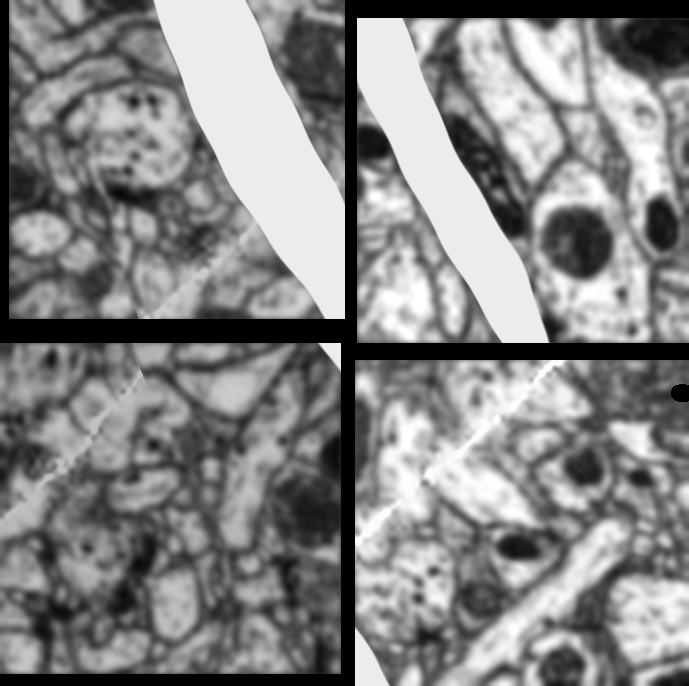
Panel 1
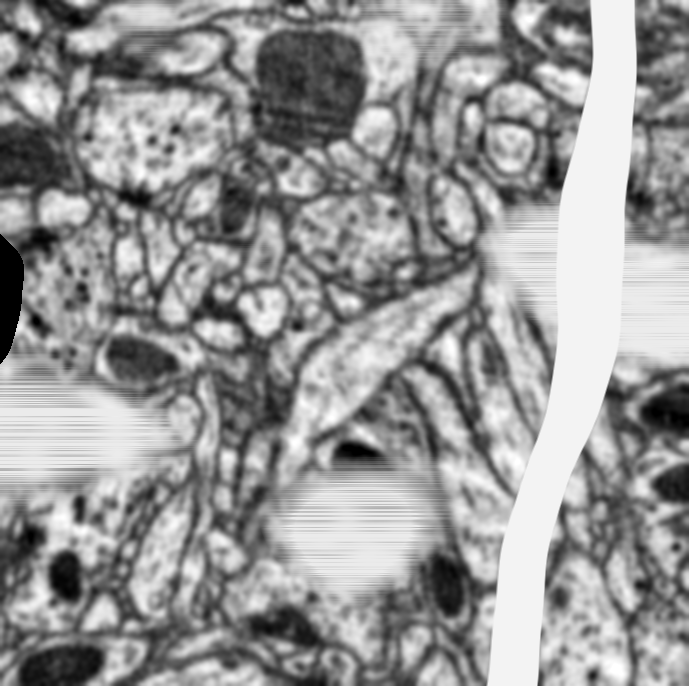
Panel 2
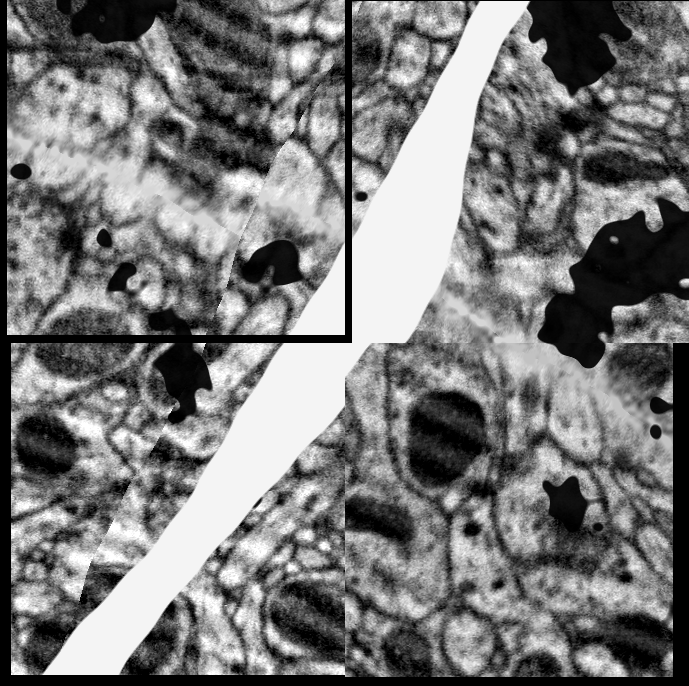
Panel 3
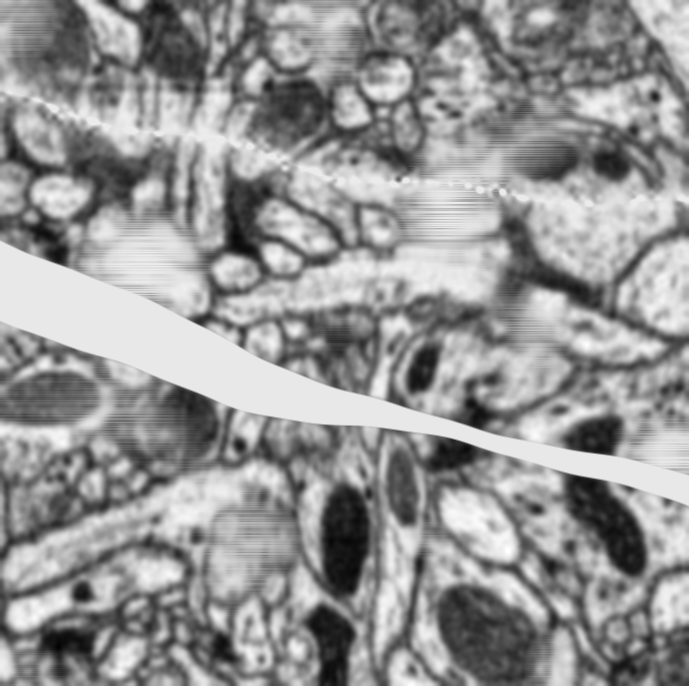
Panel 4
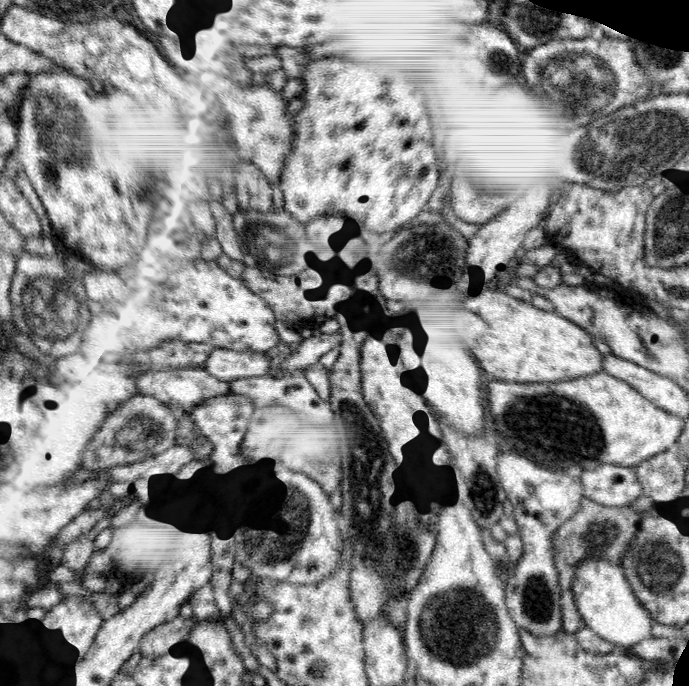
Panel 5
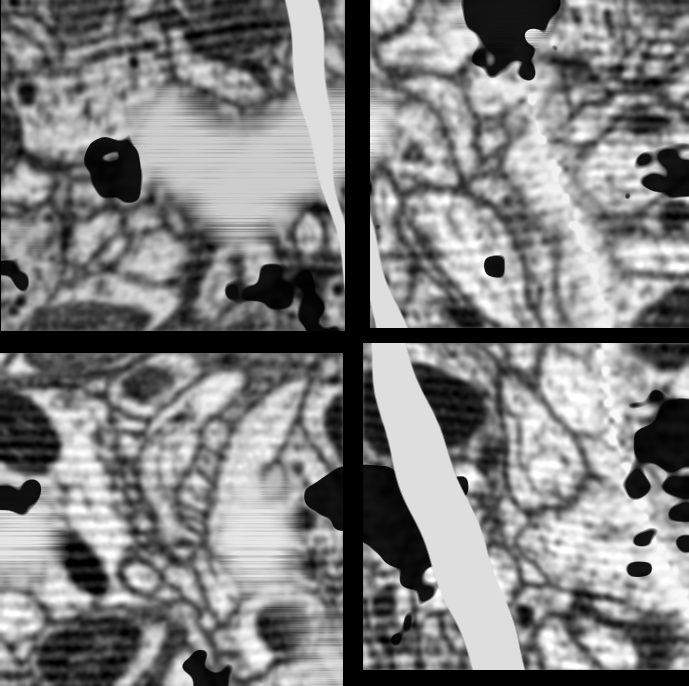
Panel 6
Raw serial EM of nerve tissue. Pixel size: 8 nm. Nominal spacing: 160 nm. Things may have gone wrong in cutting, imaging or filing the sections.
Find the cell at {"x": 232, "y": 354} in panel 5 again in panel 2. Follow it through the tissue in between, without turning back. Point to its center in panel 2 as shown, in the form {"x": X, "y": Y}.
{"x": 261, "y": 310}

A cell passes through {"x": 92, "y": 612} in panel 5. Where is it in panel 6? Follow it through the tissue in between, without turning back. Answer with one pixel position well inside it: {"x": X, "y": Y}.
{"x": 174, "y": 437}

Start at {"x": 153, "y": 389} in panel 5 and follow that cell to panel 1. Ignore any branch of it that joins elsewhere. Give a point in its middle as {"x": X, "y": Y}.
{"x": 198, "y": 349}

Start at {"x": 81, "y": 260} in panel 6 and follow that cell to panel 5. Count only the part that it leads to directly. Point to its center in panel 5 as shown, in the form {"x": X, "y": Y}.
{"x": 44, "y": 301}

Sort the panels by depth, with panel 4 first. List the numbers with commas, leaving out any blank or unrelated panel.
4, 3, 6, 2, 1, 5

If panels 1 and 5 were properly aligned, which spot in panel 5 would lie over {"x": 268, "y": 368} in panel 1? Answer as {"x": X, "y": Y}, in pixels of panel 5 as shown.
{"x": 256, "y": 386}

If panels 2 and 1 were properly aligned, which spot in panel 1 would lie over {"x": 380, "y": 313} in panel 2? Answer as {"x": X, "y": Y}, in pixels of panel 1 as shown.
{"x": 446, "y": 659}

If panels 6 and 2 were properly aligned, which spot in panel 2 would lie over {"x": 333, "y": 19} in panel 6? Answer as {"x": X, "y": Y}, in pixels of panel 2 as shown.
{"x": 353, "y": 120}

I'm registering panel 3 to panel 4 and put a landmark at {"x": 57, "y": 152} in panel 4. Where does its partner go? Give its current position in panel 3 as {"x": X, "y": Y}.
{"x": 62, "y": 102}

